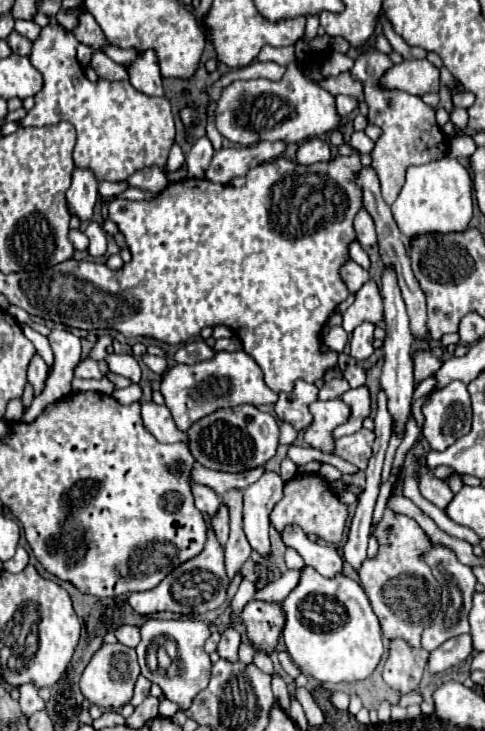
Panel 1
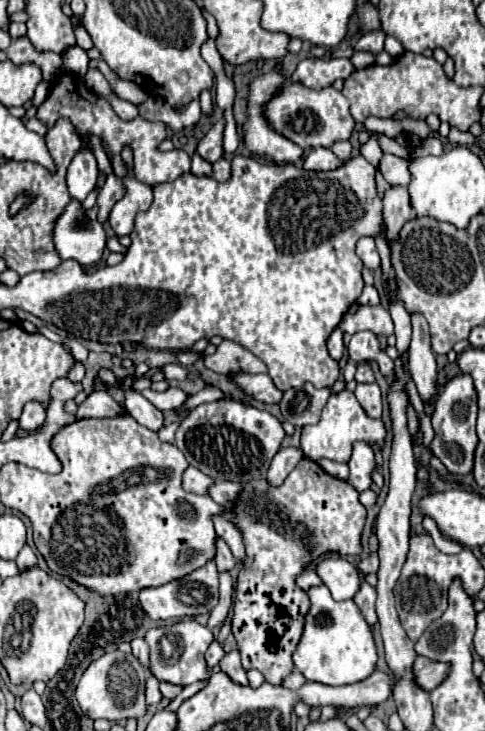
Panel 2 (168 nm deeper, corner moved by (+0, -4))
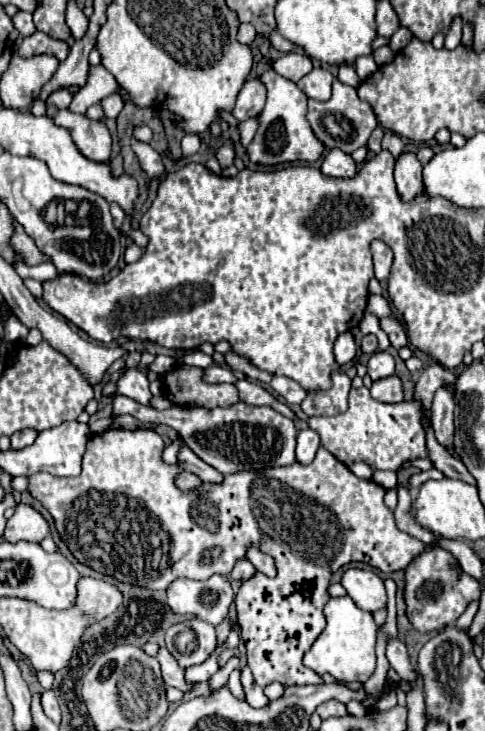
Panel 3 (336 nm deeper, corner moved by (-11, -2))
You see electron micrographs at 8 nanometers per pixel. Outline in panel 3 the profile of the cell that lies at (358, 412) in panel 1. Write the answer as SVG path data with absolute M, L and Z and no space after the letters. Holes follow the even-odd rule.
M388 376L384 380L376 380L376 382L372 382L370 394L378 402L388 402L388 404L402 402L402 382L396 376Z

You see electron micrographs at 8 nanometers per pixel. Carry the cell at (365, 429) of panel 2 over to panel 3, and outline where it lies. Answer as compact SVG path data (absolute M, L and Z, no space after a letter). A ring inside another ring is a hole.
M430 364L424 368L416 382L414 396L418 402L400 402L400 404L384 404L370 396L368 388L352 388L348 398L348 410L336 416L312 416L308 418L308 426L318 432L320 446L324 446L332 456L336 456L340 462L366 462L372 468L378 470L400 470L400 464L404 460L412 458L424 458L426 456L426 444L424 444L424 430L420 424L422 408L430 416L430 404L436 388L448 384L450 390L454 390L454 374L446 370L440 364Z

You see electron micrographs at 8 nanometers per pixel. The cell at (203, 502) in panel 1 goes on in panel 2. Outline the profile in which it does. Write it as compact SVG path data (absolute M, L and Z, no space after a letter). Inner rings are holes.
M221 516L213 518L213 522L215 522L217 536L227 542L227 546L229 546L231 552L233 552L233 556L235 556L239 562L245 562L247 556L245 556L245 544L243 544L241 532L239 532L229 520L225 520L225 518L221 518Z

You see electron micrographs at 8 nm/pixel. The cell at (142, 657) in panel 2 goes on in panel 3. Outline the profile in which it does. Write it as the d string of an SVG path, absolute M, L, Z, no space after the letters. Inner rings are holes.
M164 646L158 650L156 660L160 662L160 670L162 670L162 678L164 678L166 686L180 688L182 692L188 692L192 688L192 684L188 684L184 680L184 670L178 666L178 662L174 660L174 656Z

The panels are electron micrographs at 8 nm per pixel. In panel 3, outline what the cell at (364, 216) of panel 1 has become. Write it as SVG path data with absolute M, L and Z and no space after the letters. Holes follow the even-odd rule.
M374 240L370 244L370 252L372 252L372 258L374 258L374 272L376 272L376 278L380 282L384 282L390 274L390 268L392 268L392 250L380 242L380 240Z

